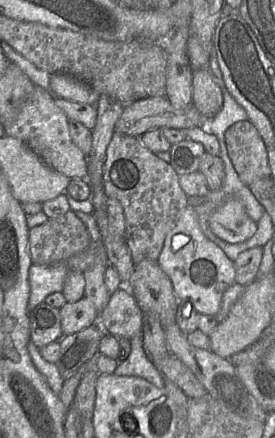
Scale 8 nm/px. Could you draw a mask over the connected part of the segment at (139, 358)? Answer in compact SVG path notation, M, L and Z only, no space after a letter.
M143 335L131 338L130 344L131 350L128 358L118 363L114 375L140 377L158 388L163 388L164 376L147 356L143 347Z

